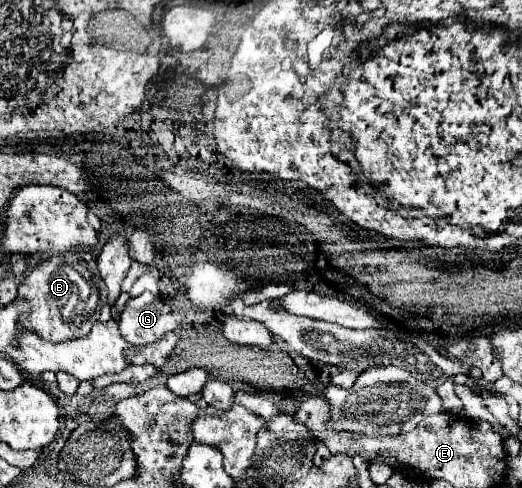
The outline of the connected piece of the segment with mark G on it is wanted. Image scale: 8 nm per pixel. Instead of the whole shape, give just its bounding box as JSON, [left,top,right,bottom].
[119,292,175,346]

